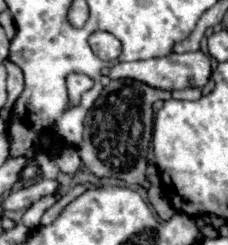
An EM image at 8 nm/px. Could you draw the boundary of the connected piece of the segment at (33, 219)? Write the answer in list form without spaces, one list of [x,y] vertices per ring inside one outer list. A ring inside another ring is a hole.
[[[60,194],[58,196],[46,196],[46,198],[42,198],[42,200],[38,200],[38,202],[34,202],[26,212],[24,212],[24,216],[22,216],[22,222],[26,224],[26,226],[30,226],[30,228],[36,228],[38,224],[40,224],[40,218],[42,218],[42,214],[56,202],[60,198]]]

